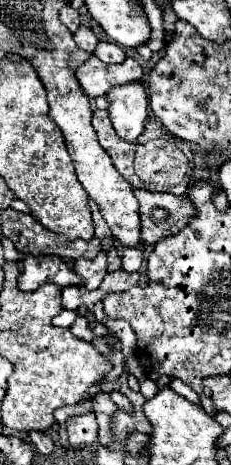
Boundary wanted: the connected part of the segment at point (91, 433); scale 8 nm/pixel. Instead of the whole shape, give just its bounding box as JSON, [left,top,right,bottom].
[67,413,97,449]

